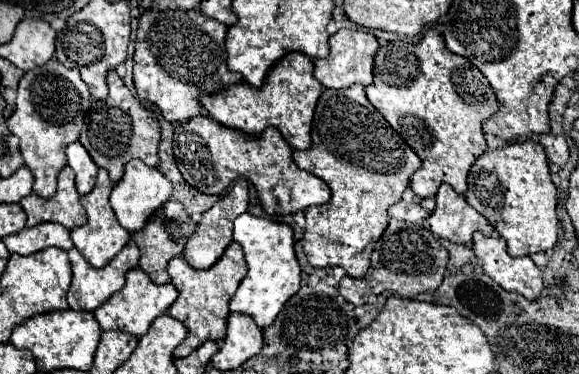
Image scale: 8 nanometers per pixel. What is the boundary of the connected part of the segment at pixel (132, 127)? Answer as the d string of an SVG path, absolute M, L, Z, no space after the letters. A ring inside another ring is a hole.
M116 71L108 73L110 95L104 101L94 101L86 113L86 131L80 133L80 143L86 147L94 163L110 173L110 179L118 183L124 175L124 165L130 159L142 159L146 165L158 165L158 143L160 143L160 121L148 111L124 85Z

